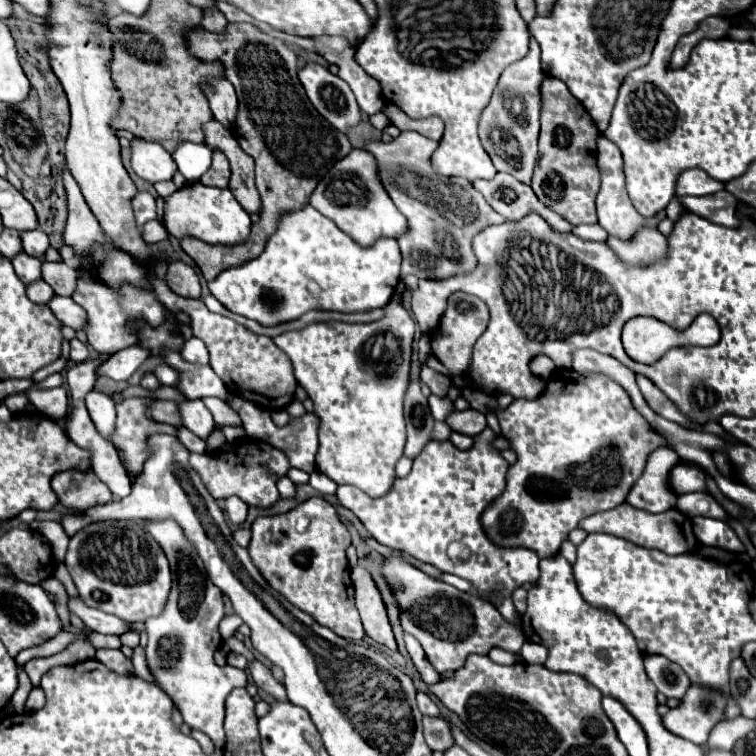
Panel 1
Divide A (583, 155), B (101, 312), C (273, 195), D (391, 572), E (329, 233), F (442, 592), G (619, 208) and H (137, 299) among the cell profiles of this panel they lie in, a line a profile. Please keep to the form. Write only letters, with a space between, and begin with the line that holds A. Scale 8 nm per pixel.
A
B H
C
D F
E
G

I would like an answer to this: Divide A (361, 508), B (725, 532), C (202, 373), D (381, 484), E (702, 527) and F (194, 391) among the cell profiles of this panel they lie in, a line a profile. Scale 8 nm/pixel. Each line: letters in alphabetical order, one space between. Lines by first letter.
A
B E
C F
D

